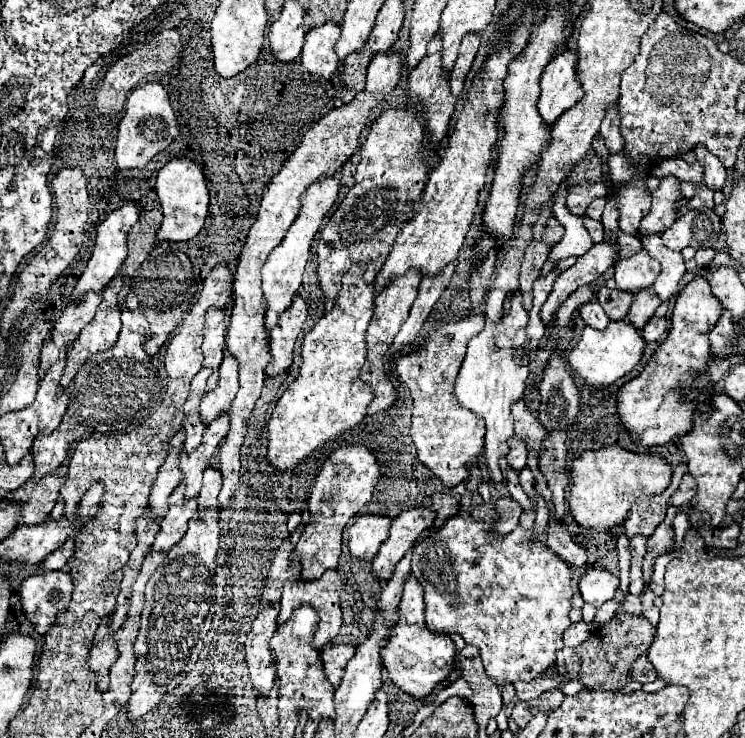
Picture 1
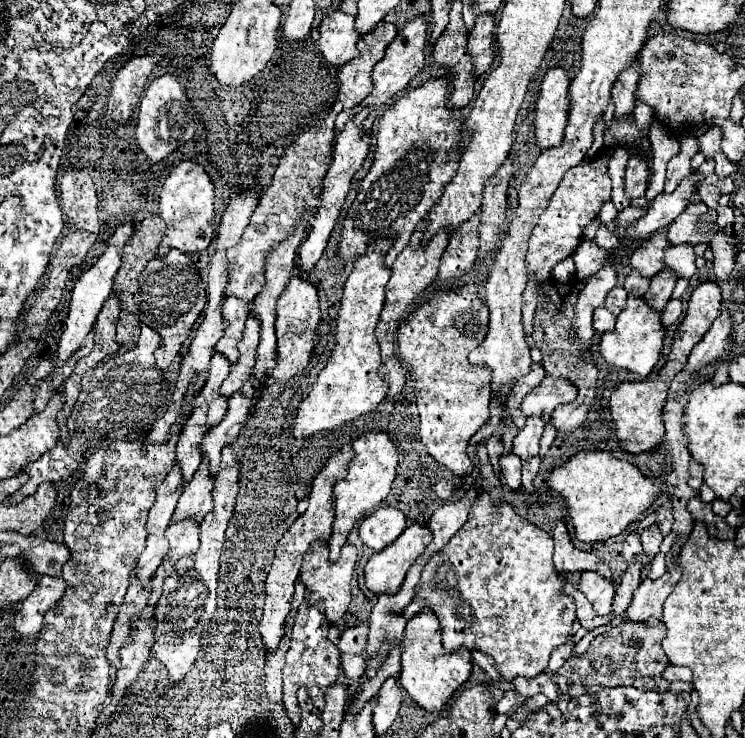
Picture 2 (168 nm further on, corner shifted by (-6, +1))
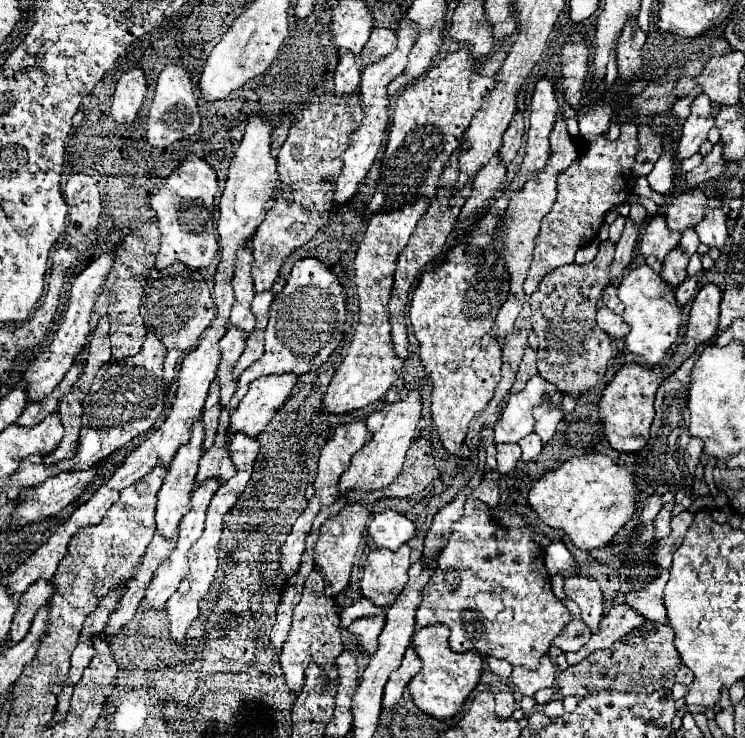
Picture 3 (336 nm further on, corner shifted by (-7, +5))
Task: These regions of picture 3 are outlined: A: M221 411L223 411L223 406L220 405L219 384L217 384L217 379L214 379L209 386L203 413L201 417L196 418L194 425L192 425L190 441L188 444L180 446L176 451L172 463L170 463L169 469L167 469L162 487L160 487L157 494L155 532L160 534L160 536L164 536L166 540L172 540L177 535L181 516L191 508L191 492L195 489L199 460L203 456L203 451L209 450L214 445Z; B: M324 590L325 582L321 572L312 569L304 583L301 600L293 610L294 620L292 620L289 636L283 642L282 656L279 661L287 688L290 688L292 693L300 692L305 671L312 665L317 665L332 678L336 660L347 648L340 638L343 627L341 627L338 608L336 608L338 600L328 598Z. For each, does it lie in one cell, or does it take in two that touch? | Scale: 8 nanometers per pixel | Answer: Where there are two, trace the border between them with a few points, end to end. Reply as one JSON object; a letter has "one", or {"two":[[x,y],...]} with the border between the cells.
{"A":{"two":[[201,417],[203,424],[202,451]]},"B":"one"}

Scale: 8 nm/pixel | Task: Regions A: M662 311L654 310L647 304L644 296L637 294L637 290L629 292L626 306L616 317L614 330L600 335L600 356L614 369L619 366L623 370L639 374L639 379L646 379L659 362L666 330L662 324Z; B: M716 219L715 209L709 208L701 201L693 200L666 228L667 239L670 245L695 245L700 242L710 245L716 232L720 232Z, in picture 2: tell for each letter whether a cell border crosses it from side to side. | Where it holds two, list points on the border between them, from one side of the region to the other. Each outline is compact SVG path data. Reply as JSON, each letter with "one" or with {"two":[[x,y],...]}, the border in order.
{"A":"one","B":"one"}

